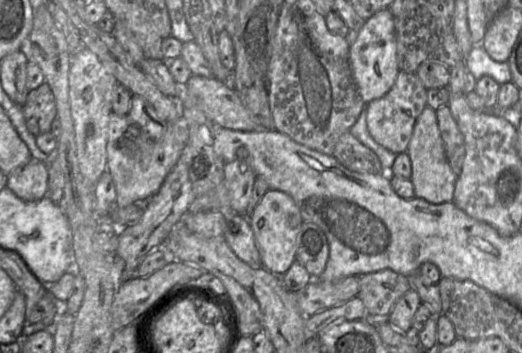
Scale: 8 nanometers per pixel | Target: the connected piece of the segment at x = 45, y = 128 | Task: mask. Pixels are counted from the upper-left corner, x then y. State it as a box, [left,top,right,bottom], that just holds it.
[22,82,57,137]

